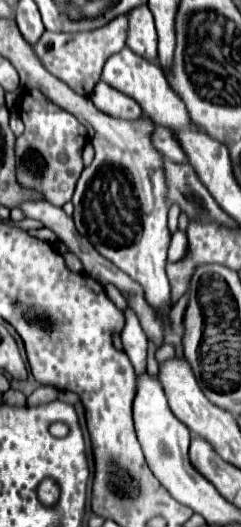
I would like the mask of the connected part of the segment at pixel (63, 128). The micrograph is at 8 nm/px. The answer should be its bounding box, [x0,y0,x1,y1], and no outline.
[16,90,88,206]

